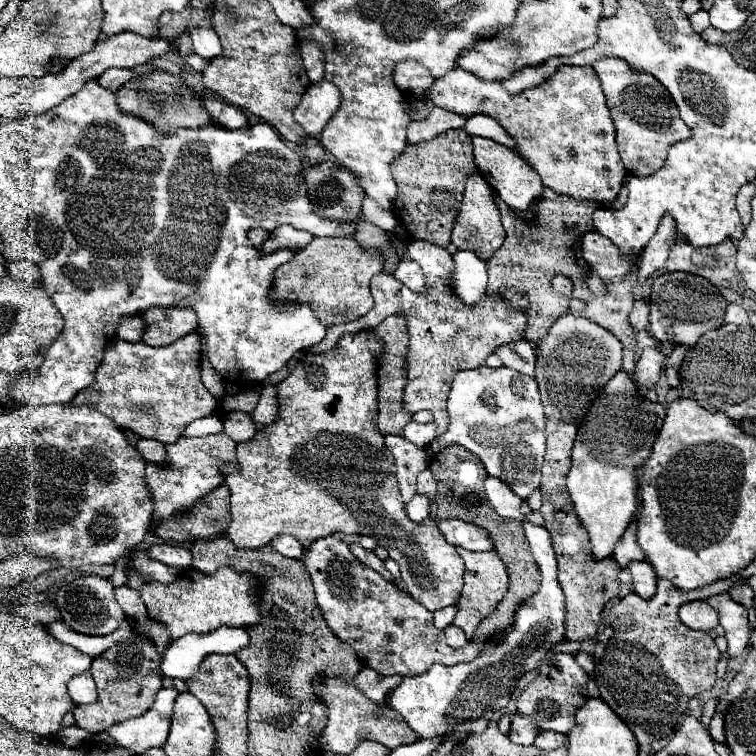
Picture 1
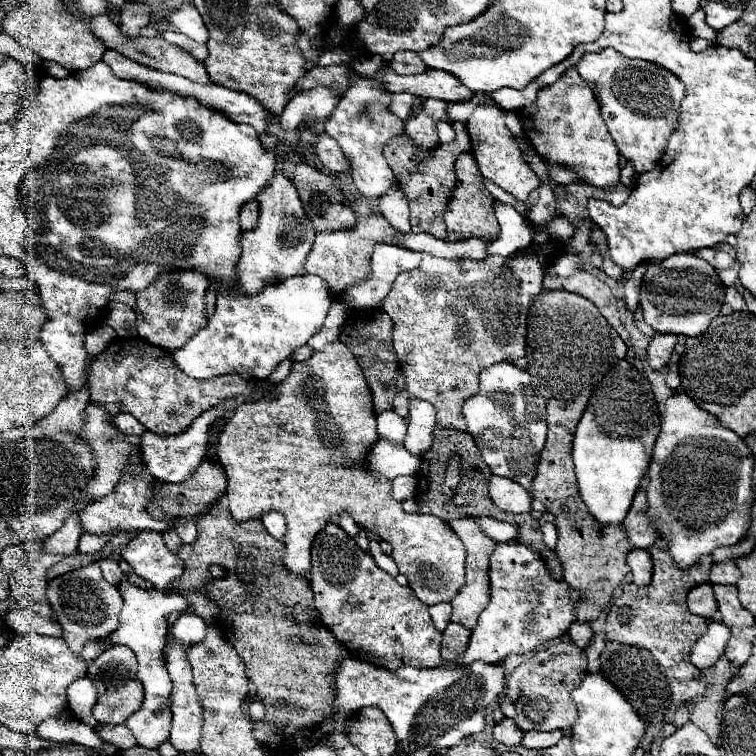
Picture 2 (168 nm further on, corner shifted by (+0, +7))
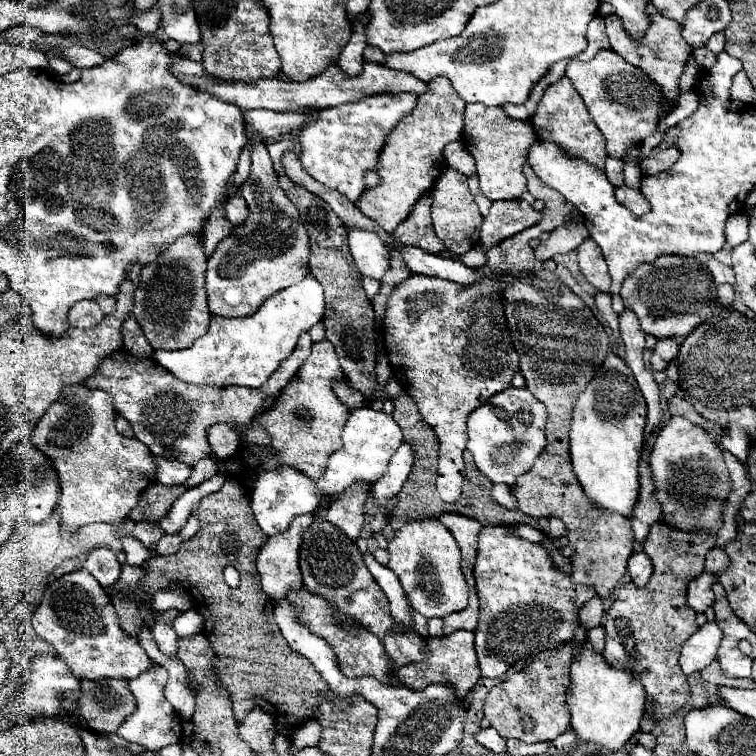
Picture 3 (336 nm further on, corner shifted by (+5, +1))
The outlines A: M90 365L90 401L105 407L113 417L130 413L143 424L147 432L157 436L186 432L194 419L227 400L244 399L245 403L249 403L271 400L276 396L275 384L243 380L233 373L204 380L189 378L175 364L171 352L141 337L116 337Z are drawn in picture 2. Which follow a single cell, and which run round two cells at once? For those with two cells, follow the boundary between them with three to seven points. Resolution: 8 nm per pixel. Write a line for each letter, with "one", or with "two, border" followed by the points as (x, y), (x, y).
A: one

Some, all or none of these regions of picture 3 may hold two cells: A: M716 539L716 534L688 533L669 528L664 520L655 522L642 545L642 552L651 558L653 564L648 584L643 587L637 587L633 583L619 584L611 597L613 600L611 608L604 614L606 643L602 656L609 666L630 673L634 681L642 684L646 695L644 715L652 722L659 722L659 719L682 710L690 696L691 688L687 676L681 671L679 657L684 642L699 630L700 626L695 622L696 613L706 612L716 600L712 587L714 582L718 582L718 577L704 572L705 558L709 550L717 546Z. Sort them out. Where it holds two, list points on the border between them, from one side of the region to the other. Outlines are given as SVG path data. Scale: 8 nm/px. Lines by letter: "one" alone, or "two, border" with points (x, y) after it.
A: two, border (703, 570), (686, 587), (686, 603), (696, 612)

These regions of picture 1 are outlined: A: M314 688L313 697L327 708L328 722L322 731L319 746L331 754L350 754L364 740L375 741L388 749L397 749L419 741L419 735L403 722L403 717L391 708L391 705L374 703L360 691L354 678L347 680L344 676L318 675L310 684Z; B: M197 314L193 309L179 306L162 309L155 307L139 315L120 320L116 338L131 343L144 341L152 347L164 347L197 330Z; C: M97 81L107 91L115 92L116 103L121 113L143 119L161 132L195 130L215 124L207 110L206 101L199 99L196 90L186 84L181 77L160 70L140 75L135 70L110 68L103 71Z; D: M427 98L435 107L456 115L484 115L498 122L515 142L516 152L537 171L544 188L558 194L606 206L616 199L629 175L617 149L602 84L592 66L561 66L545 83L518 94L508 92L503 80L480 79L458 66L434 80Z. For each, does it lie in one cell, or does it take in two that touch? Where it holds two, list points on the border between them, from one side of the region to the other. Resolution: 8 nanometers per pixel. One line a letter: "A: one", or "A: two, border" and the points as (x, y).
A: one
B: two, border (141, 315), (145, 324), (145, 329), (141, 336), (143, 339)
C: two, border (140, 76), (131, 78), (114, 91)
D: one

